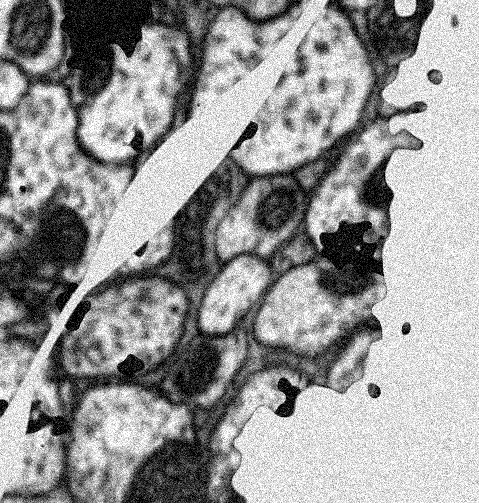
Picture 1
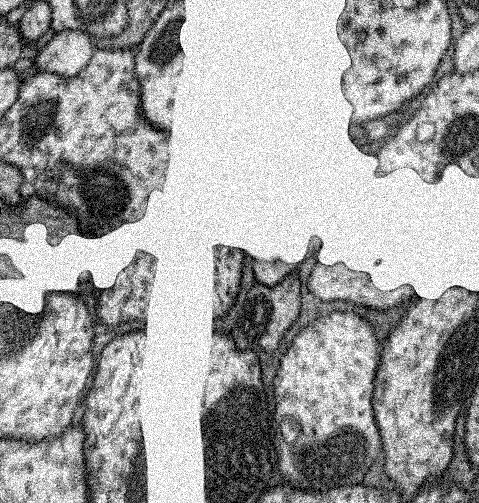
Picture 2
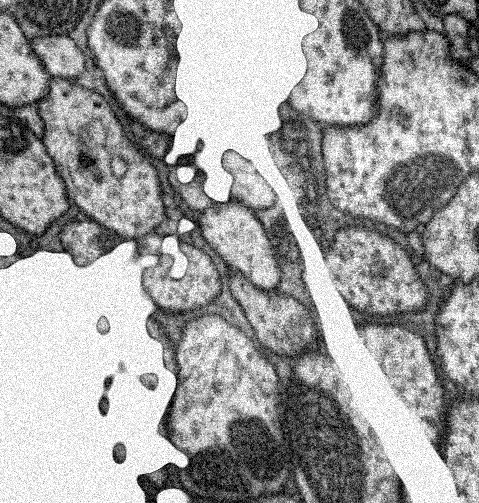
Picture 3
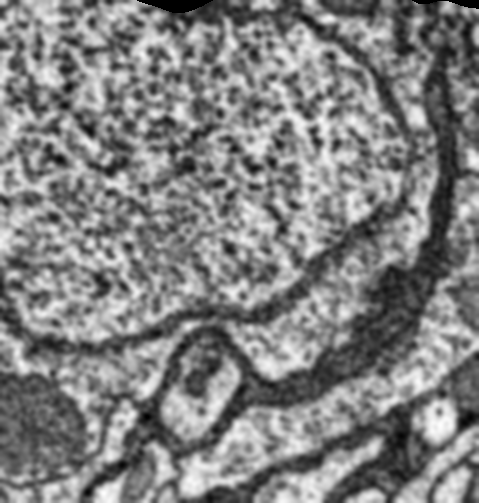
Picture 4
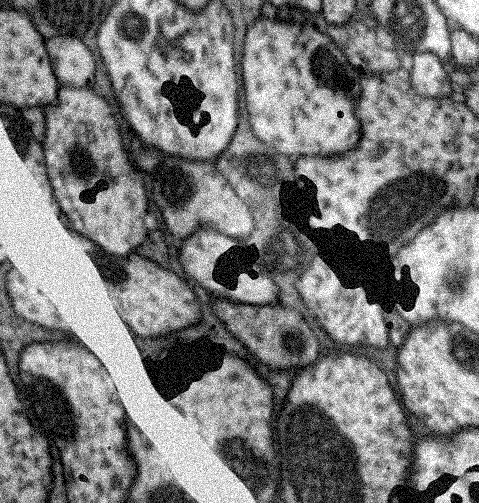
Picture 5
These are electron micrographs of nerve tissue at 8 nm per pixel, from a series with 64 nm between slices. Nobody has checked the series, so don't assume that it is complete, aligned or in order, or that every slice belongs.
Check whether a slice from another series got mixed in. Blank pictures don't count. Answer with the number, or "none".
4

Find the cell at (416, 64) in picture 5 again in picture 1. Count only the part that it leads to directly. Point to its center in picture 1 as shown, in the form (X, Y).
(4, 85)

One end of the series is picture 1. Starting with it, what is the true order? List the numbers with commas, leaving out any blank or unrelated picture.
1, 2, 5, 3

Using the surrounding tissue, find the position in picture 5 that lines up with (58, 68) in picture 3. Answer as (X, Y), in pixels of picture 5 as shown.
(66, 66)

